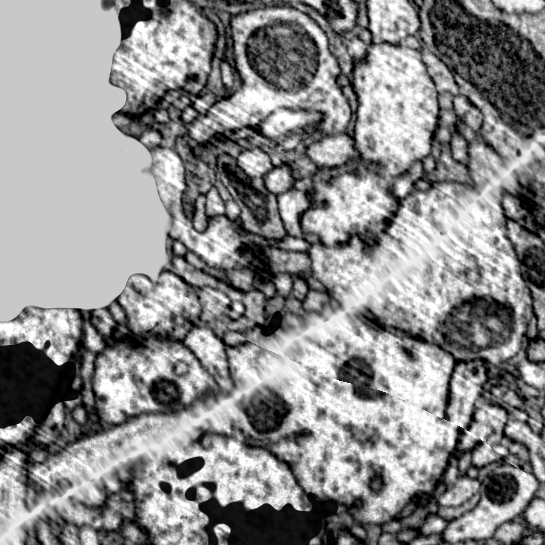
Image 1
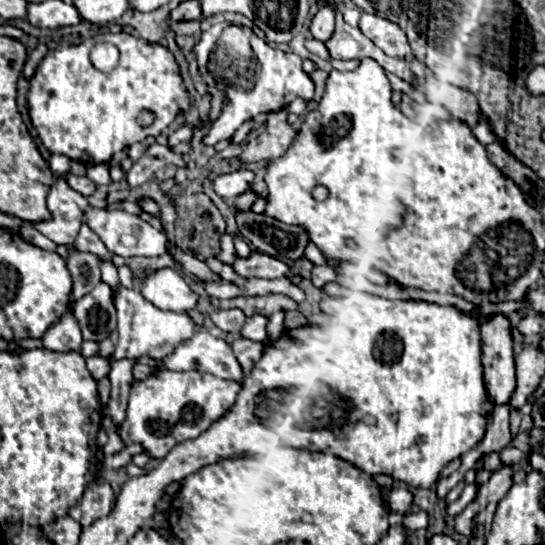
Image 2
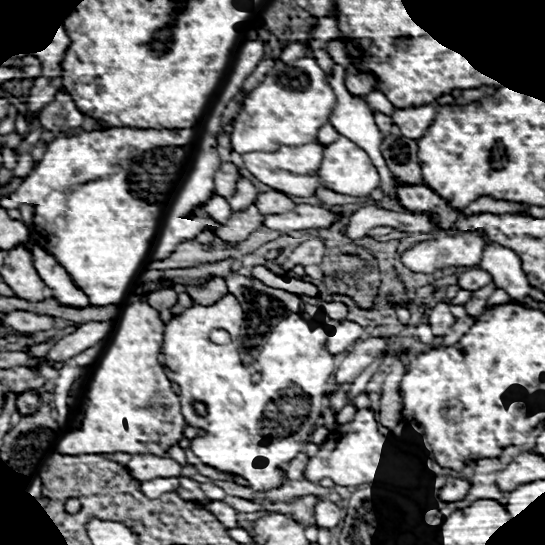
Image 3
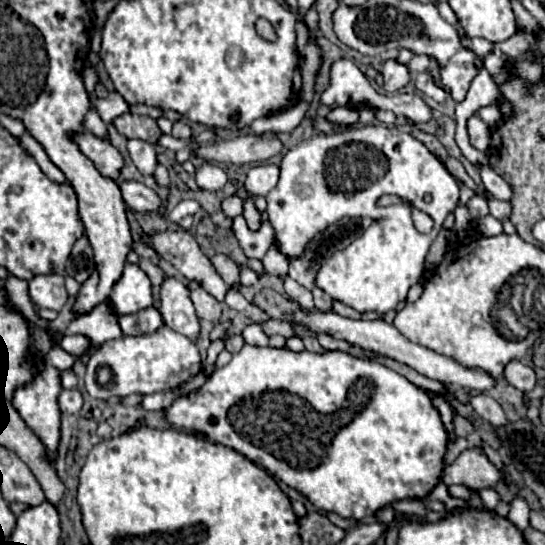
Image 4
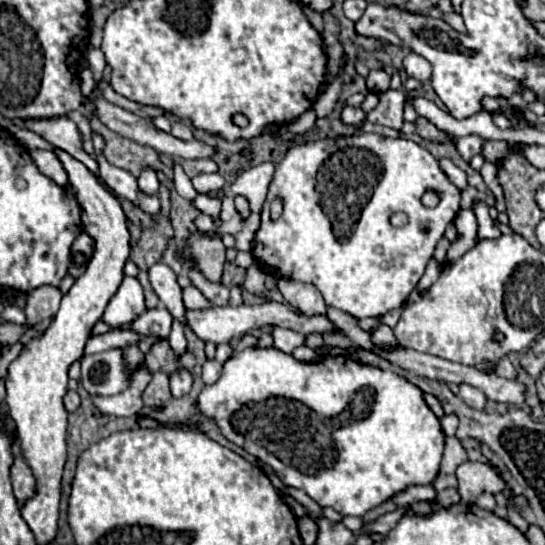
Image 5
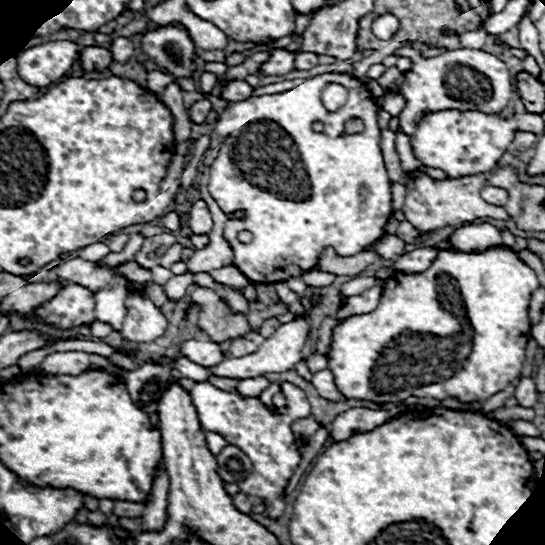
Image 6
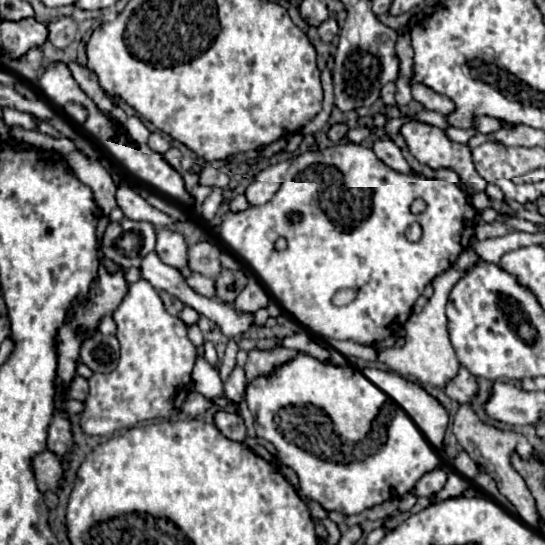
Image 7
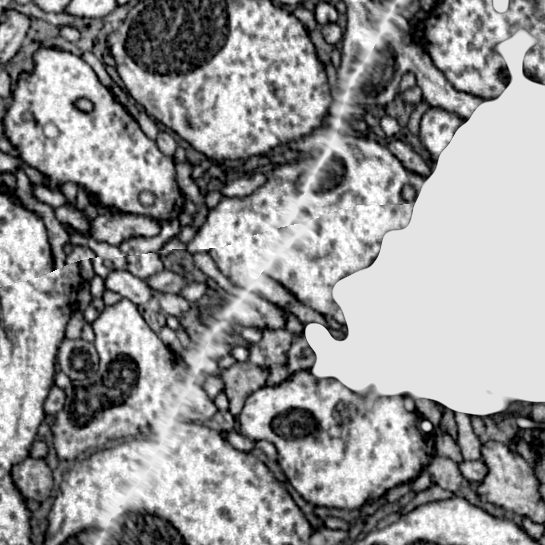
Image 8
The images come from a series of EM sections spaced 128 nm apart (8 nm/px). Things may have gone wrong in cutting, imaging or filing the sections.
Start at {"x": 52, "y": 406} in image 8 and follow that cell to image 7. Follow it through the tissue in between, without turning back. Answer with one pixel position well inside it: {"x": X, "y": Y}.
{"x": 77, "y": 390}

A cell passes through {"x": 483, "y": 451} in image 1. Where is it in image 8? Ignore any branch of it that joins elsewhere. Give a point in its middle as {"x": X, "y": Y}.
{"x": 511, "y": 484}

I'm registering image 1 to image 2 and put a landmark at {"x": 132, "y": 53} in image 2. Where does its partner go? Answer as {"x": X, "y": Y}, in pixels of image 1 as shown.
{"x": 193, "y": 16}

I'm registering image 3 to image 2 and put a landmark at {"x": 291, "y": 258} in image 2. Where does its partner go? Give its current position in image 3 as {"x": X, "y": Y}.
{"x": 264, "y": 293}

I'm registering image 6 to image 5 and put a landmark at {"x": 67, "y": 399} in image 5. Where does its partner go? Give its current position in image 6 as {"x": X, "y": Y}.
{"x": 241, "y": 504}

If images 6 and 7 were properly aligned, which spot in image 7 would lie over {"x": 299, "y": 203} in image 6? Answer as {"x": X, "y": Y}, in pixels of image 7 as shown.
{"x": 338, "y": 252}

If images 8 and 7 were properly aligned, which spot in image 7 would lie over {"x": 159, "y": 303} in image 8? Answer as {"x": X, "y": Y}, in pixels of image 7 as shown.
{"x": 175, "y": 287}

